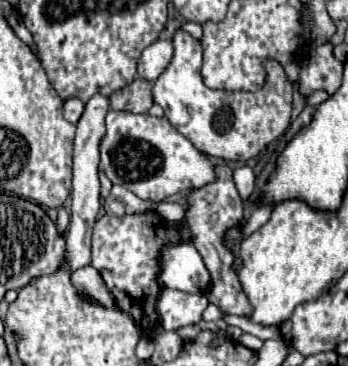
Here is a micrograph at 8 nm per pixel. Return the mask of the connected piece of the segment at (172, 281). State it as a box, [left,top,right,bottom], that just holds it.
[160,243,208,293]

